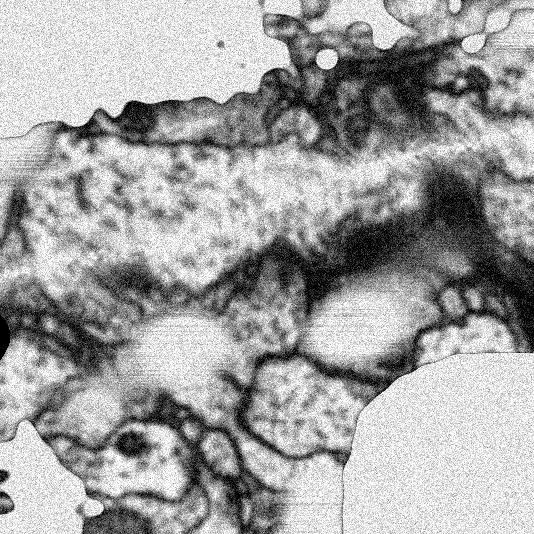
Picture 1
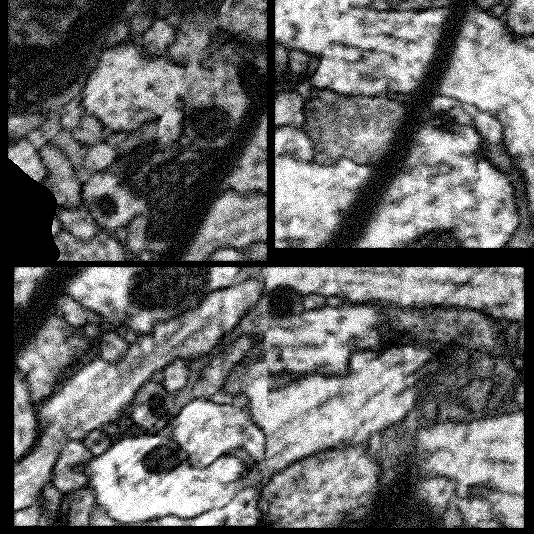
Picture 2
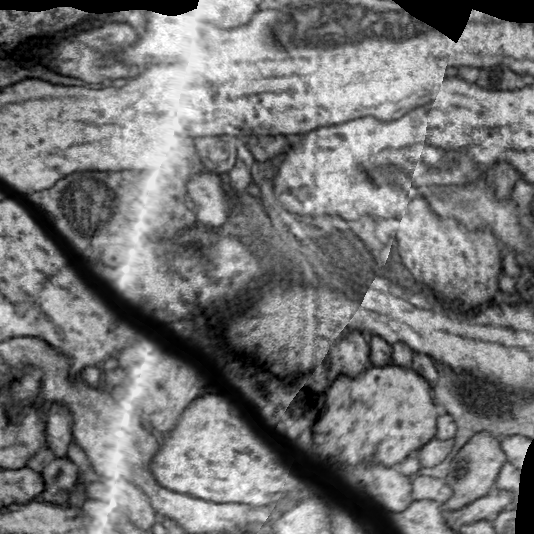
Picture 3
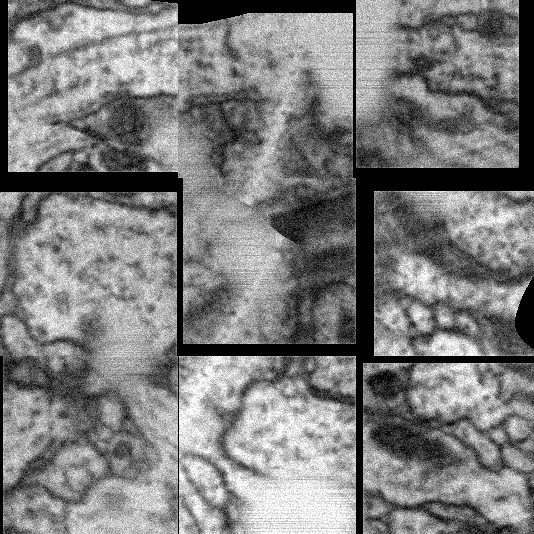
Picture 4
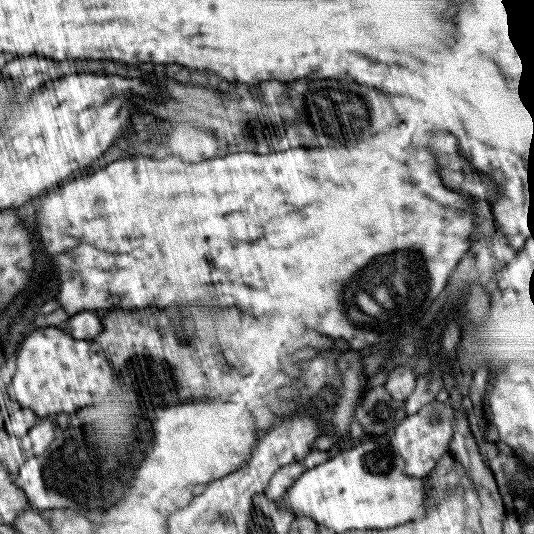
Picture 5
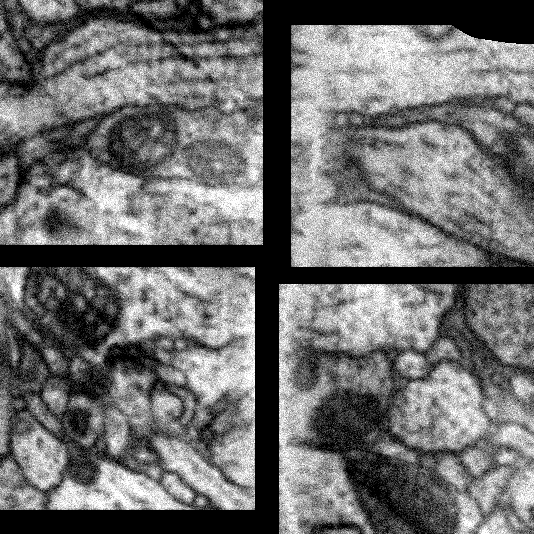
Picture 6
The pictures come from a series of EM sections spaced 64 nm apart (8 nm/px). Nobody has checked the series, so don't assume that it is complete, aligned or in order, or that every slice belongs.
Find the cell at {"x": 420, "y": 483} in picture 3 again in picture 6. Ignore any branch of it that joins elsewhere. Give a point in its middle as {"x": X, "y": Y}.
{"x": 449, "y": 467}

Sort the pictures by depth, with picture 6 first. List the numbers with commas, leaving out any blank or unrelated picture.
6, 5, 2, 1, 4, 3

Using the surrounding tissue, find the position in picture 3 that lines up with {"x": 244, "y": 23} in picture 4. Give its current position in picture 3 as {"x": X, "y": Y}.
{"x": 229, "y": 58}

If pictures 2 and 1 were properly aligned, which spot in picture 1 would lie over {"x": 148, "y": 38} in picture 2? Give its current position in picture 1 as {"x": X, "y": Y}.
{"x": 461, "y": 303}

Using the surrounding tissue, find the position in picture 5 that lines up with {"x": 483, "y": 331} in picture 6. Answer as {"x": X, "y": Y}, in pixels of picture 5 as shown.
{"x": 11, "y": 294}

